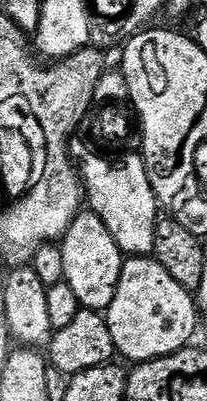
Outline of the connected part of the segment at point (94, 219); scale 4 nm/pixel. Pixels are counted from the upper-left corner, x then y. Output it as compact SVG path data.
M83 210L71 222L66 235L60 241L60 247L64 254L64 283L72 286L83 309L105 313L112 298L116 298L116 286L120 282L124 263L124 254L112 234L108 234L108 226L104 226L102 219L94 212Z

